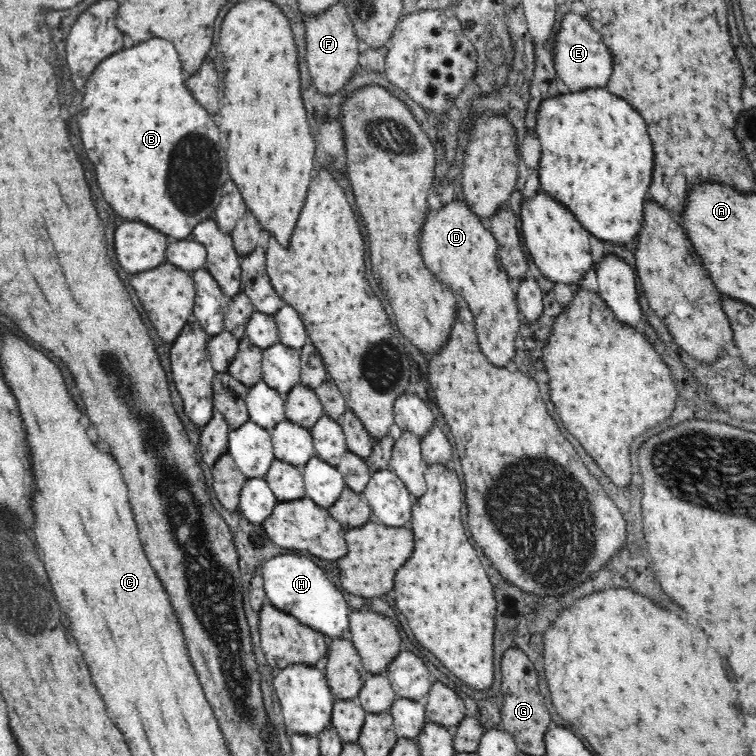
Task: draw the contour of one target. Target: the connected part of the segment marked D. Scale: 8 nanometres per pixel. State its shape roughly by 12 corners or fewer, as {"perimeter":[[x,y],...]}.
{"perimeter":[[456,198],[422,226],[426,268],[470,306],[484,356],[517,358],[520,311],[480,217]]}

